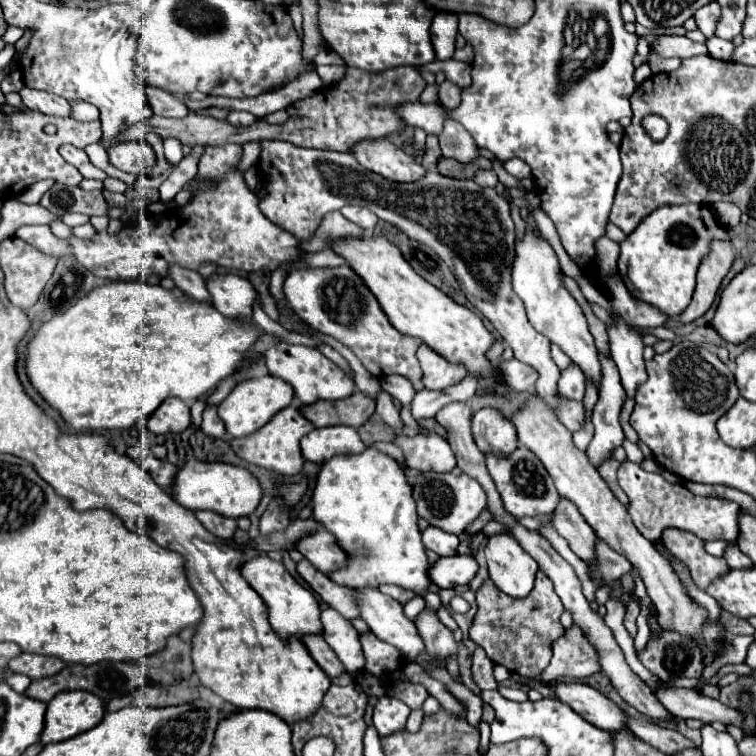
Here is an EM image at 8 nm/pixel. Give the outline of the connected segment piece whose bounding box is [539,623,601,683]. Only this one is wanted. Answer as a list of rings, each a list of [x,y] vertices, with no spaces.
[[[573,623],[557,641],[553,641],[551,663],[543,669],[539,679],[545,683],[557,679],[583,679],[599,671],[597,649],[589,643],[583,629]]]

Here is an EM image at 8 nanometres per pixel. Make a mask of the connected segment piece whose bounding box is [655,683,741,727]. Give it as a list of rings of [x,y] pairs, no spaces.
[[[663,683],[655,691],[655,697],[659,703],[673,715],[681,719],[701,719],[705,723],[721,721],[721,723],[733,723],[741,727],[741,713],[737,709],[723,705],[717,699],[701,695],[697,689],[685,689],[685,687],[665,687]]]

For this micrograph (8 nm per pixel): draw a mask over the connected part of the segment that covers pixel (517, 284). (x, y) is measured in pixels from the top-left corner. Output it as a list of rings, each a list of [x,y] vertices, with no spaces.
[[[527,225],[525,239],[517,241],[515,251],[517,251],[517,259],[513,265],[513,289],[523,299],[531,325],[539,333],[543,333],[551,343],[559,345],[561,351],[585,373],[585,379],[591,381],[595,389],[599,391],[599,383],[601,383],[599,353],[595,349],[595,341],[593,341],[593,335],[589,333],[587,319],[581,307],[571,297],[571,293],[563,287],[563,281],[561,281],[563,273],[559,269],[555,251],[545,239],[535,237],[529,225]]]

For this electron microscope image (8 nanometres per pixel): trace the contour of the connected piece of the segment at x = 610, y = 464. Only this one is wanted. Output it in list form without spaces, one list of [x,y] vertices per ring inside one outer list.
[[[613,458],[603,462],[598,468],[597,471],[605,482],[610,487],[611,491],[617,497],[617,499],[624,504],[626,508],[629,506],[629,499],[620,488],[617,478],[617,471],[621,463]]]

